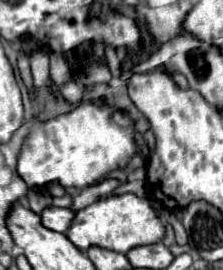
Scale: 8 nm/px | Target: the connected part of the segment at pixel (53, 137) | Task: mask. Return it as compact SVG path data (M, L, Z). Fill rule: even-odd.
M83 102L73 112L63 114L63 116L57 116L53 120L47 120L43 124L43 128L45 128L45 136L31 136L29 134L25 138L25 144L21 148L19 162L17 162L17 172L19 172L19 176L23 178L23 182L29 188L41 188L43 190L51 182L61 184L63 188L69 188L69 186L85 188L85 186L95 184L107 172L111 172L115 168L123 168L127 164L127 160L135 154L133 126L131 126L129 116L123 114L123 112L111 114L111 110L107 106Z

